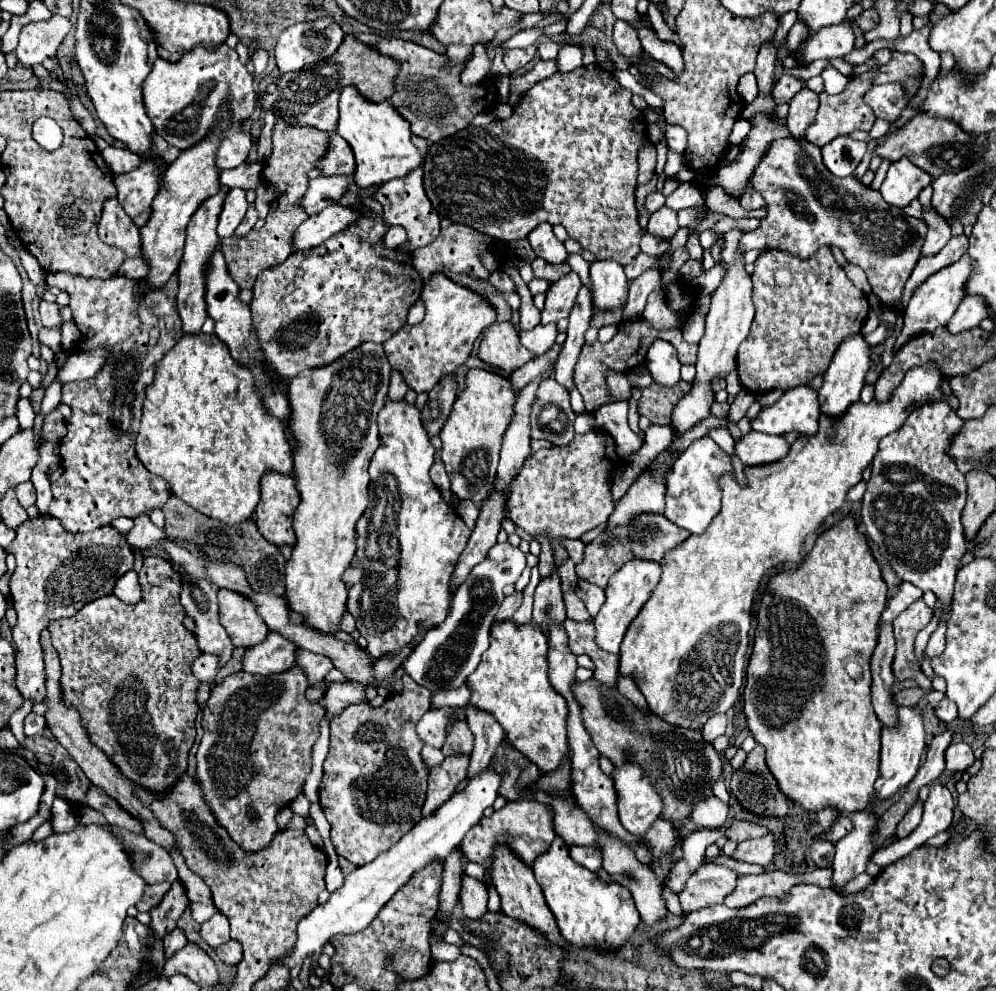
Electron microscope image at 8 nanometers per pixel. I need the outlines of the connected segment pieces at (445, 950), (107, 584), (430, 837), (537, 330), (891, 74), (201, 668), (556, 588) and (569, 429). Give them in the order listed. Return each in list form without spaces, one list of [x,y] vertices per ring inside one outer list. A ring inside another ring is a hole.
[[[430,936],[431,958],[433,961],[451,962],[461,955],[461,950],[458,946],[449,944],[444,939],[433,938]]]
[[[37,516],[27,520],[17,530],[17,538],[7,548],[9,554],[17,558],[17,570],[9,580],[13,606],[17,610],[17,624],[13,628],[13,642],[17,646],[17,688],[25,700],[43,700],[43,652],[39,652],[39,634],[51,620],[73,616],[87,602],[103,598],[113,592],[115,582],[133,568],[133,550],[113,526],[103,526],[85,534],[67,532],[59,520],[51,516]]]
[[[493,768],[483,770],[479,776],[471,778],[467,782],[467,788],[463,792],[457,792],[457,796],[451,796],[433,816],[423,818],[383,856],[377,856],[371,864],[363,868],[355,868],[349,876],[345,876],[345,882],[339,890],[335,890],[325,904],[319,904],[315,910],[309,912],[299,922],[297,928],[297,944],[295,950],[281,960],[287,968],[301,966],[307,956],[321,954],[325,942],[331,940],[335,934],[353,934],[367,928],[377,912],[391,900],[391,896],[417,872],[419,868],[431,864],[431,860],[445,860],[447,854],[457,848],[463,840],[463,836],[483,818],[483,810],[493,806],[497,798],[499,784],[503,780],[503,774],[497,774]]]
[[[539,324],[535,326],[533,330],[519,330],[519,340],[521,344],[535,352],[537,356],[545,354],[553,344],[555,344],[555,338],[557,338],[557,328],[555,324]]]
[[[893,52],[891,62],[879,68],[879,72],[873,76],[873,84],[885,84],[885,82],[901,82],[909,96],[917,92],[919,80],[915,80],[915,72],[923,68],[921,60],[915,54],[903,54],[903,52]]]
[[[201,654],[199,658],[193,660],[191,672],[193,672],[201,682],[215,684],[215,676],[217,676],[217,672],[219,672],[219,658],[217,658],[217,656],[211,656],[211,654]]]
[[[557,572],[549,578],[543,578],[535,590],[533,604],[533,620],[539,626],[551,628],[555,624],[565,622],[565,604],[561,598],[561,580]]]
[[[553,378],[539,386],[531,412],[531,438],[549,440],[553,446],[571,444],[575,430],[575,412],[569,404],[569,392]]]

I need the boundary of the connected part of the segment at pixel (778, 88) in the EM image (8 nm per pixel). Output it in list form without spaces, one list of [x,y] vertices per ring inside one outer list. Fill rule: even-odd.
[[[781,76],[777,80],[777,84],[773,86],[771,94],[773,94],[775,104],[783,104],[783,102],[789,102],[801,88],[803,88],[803,84],[795,76]]]

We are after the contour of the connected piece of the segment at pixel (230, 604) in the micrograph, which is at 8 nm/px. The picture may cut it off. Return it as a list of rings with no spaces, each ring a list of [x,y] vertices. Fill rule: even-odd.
[[[219,590],[219,618],[221,626],[227,630],[237,648],[257,646],[269,634],[269,628],[259,616],[255,602],[233,590]]]

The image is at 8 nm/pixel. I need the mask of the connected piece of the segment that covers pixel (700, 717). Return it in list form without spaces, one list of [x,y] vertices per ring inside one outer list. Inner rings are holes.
[[[925,364],[907,372],[901,386],[893,392],[891,402],[877,404],[851,404],[845,416],[819,418],[819,432],[811,436],[801,436],[793,446],[787,458],[767,464],[767,466],[749,466],[745,476],[749,480],[747,488],[741,488],[733,474],[719,480],[723,490],[723,508],[699,536],[689,536],[679,548],[667,552],[661,562],[661,580],[657,590],[651,594],[651,600],[643,606],[643,612],[631,622],[625,632],[619,650],[619,676],[631,676],[635,686],[647,700],[649,712],[661,720],[699,730],[703,724],[717,712],[727,712],[739,698],[739,688],[743,686],[745,660],[749,648],[749,628],[751,628],[751,606],[759,580],[763,574],[785,562],[801,560],[801,546],[821,522],[833,514],[845,502],[847,488],[861,480],[861,472],[871,464],[877,444],[883,436],[901,428],[907,416],[919,408],[923,402],[933,402],[941,398],[939,384],[945,378],[935,368],[935,364]]]

